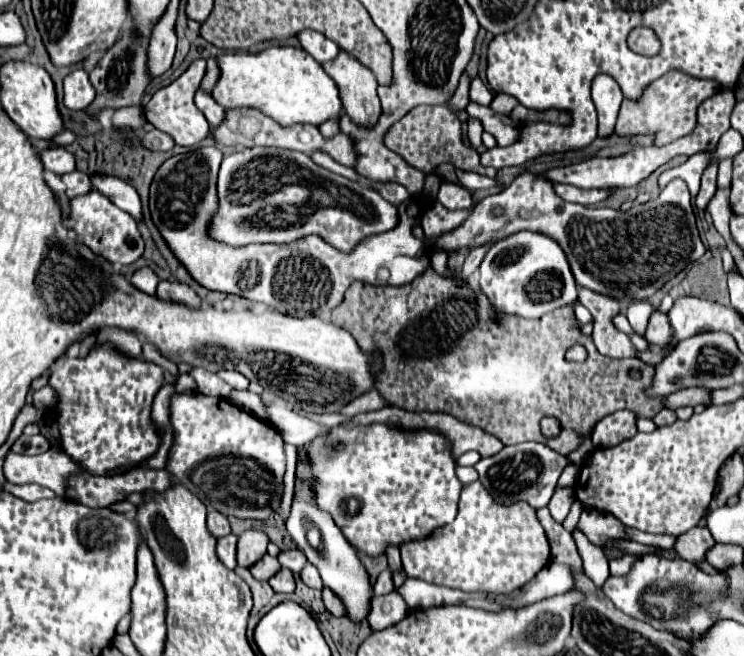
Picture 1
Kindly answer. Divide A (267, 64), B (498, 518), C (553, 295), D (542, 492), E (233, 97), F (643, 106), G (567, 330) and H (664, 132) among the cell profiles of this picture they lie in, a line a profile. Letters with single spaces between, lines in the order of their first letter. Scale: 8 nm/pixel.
A E
B
C
D
F H
G

